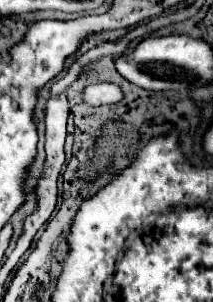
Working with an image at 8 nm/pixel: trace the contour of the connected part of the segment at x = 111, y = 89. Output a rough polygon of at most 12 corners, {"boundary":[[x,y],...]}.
{"boundary":[[113,83],[89,85],[81,99],[91,105],[117,103],[121,89]]}

